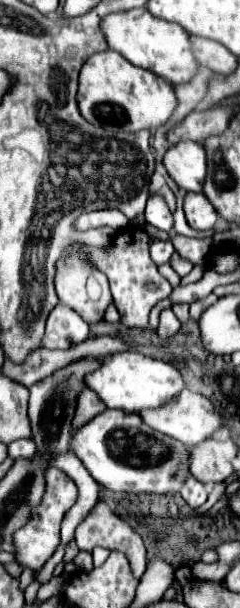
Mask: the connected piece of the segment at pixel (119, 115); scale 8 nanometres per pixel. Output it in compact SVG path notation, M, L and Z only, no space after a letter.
M106 49L86 59L78 77L78 109L82 117L94 127L118 131L140 131L162 127L176 109L176 95L172 85L156 73L132 65L118 51Z

